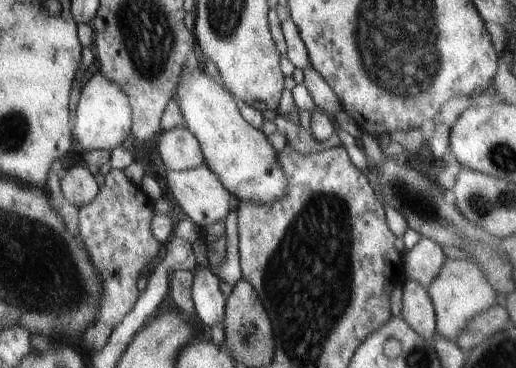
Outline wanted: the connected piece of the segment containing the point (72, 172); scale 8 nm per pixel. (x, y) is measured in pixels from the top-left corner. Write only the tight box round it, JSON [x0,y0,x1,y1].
[61,164,101,208]

